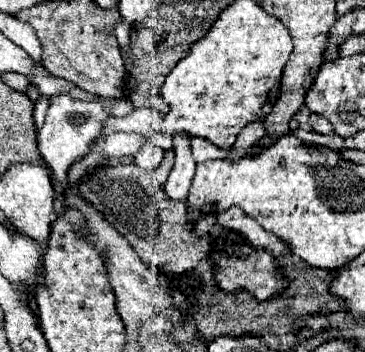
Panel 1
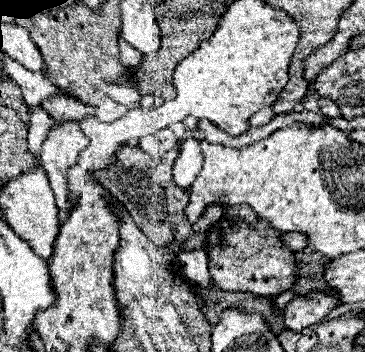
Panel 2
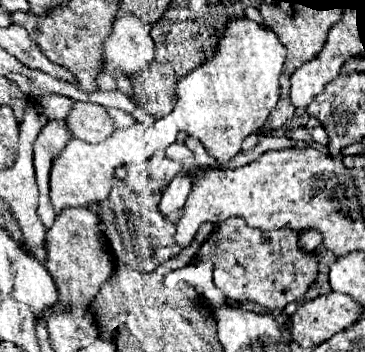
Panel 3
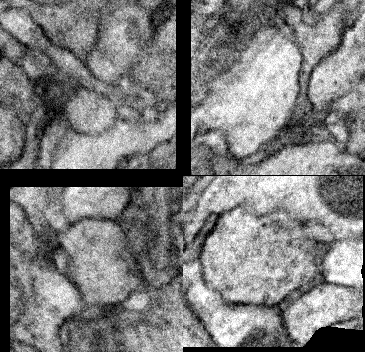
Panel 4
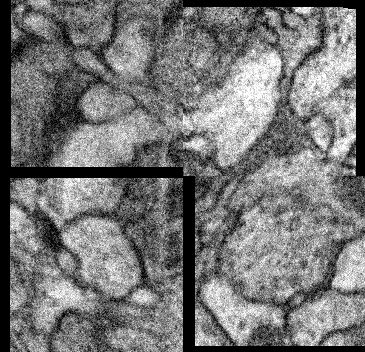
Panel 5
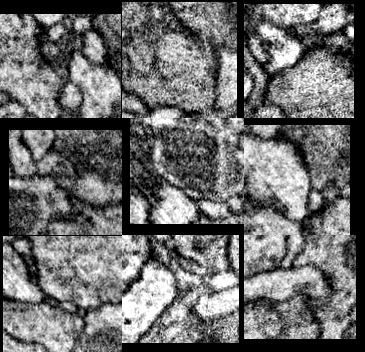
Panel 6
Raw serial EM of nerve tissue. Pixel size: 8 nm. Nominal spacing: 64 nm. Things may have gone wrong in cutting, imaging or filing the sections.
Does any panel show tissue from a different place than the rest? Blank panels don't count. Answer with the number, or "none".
none

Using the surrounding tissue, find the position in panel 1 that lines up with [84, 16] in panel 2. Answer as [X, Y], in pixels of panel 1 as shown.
[90, 4]

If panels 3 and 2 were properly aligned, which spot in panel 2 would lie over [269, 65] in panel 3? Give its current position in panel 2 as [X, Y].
[280, 49]

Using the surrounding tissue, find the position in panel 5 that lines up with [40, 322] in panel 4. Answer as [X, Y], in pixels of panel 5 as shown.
[39, 314]

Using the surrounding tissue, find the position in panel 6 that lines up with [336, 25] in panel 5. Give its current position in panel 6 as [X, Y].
[20, 33]

